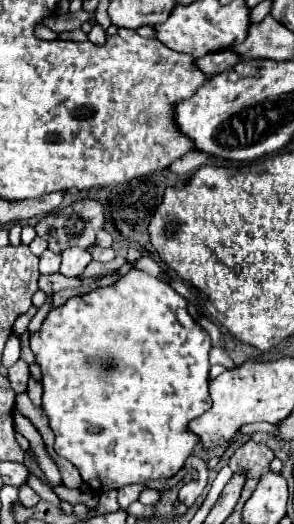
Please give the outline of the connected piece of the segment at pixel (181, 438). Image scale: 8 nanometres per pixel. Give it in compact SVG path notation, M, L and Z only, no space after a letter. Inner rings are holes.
M130 269L124 277L120 277L114 285L94 289L86 295L70 297L64 305L50 309L48 317L44 319L42 327L32 333L30 337L30 349L36 355L36 363L42 369L42 385L44 385L44 397L42 397L42 409L50 419L50 427L56 435L54 451L68 459L76 469L82 469L82 481L90 487L92 493L100 495L112 489L120 489L132 483L148 483L148 481L166 481L174 477L182 467L184 461L192 455L194 447L200 445L200 437L188 431L188 423L194 417L200 417L210 407L210 393L208 393L208 351L210 351L210 335L204 327L200 327L188 313L186 299L176 293L168 283L160 281L158 277L152 277L144 271Z

